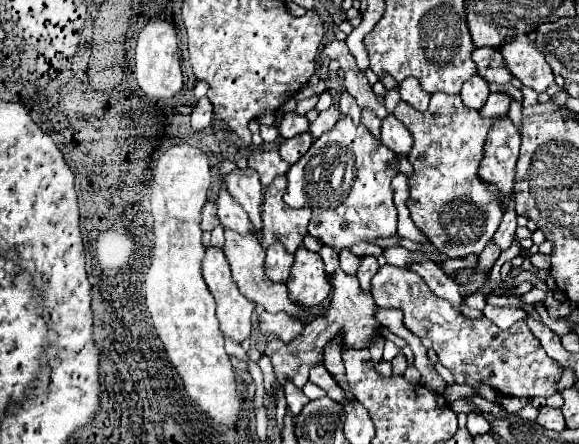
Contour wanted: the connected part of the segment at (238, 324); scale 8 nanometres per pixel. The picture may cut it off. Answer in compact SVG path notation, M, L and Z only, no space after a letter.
M206 247L202 277L216 299L216 317L220 321L220 331L238 343L248 339L252 327L252 301L240 295L236 283L230 277L230 265L222 249Z

